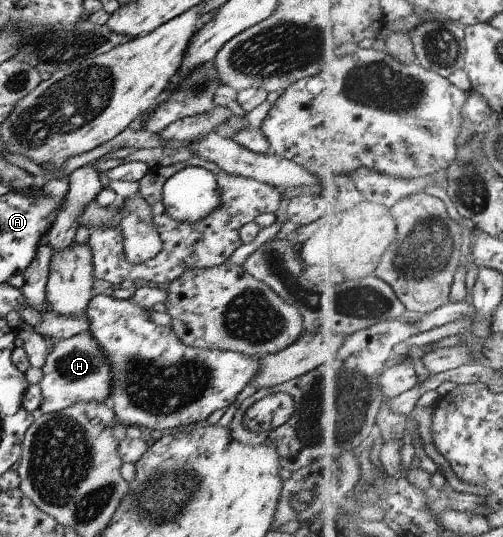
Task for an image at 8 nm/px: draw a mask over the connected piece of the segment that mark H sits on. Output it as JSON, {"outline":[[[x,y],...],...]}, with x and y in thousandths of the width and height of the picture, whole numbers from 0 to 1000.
{"outline":[[[175,616],[107,635],[78,687],[83,700],[74,717],[82,730],[82,750],[70,777],[123,764],[147,750],[215,750],[223,723],[221,685],[197,641]]]}

